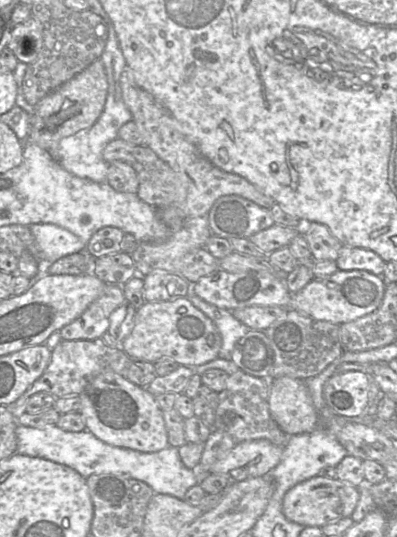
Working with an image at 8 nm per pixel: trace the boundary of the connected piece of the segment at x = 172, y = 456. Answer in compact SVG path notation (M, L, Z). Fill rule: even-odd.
M18 425L16 436L16 453L66 465L85 479L95 474L133 478L147 483L155 493L172 495L178 499L183 499L187 490L199 483L197 470L191 470L183 464L177 447L168 446L157 452L141 452L106 444L87 430L70 432L56 425L39 428Z

